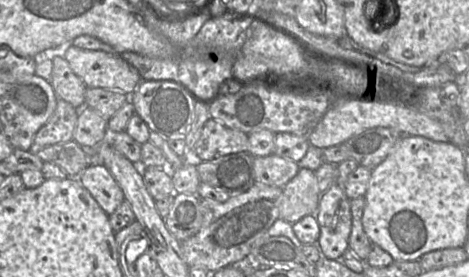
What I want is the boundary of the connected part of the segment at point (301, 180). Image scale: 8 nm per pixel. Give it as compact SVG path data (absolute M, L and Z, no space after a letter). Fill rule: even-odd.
M300 168L282 188L278 203L279 219L293 224L309 215L315 217L319 199L319 185L315 173Z

